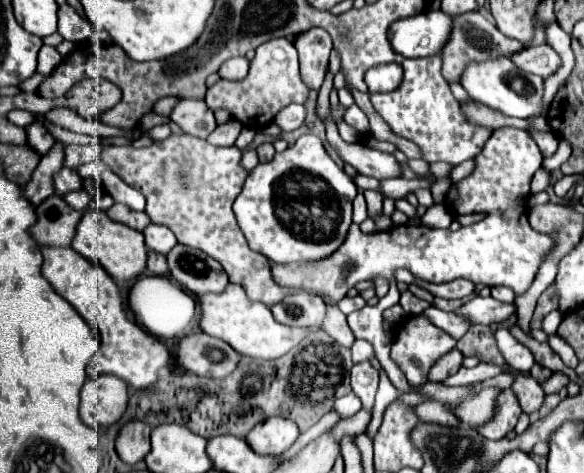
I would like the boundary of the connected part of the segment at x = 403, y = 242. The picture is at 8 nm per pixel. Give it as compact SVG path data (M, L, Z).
M498 128L492 132L482 152L474 158L476 168L470 176L454 184L446 194L446 208L452 214L462 212L486 212L488 216L476 224L462 226L456 232L434 230L420 224L400 224L384 232L364 234L358 224L352 224L340 250L328 260L316 264L272 264L278 284L314 288L330 296L323 329L344 348L352 348L354 334L348 328L347 317L335 303L348 294L358 282L372 278L394 280L398 268L410 270L414 276L426 282L452 282L456 278L472 280L484 286L508 286L516 296L522 296L534 282L534 276L546 256L554 250L556 238L552 234L536 232L526 214L524 198L530 194L530 180L542 166L542 152L528 130Z

